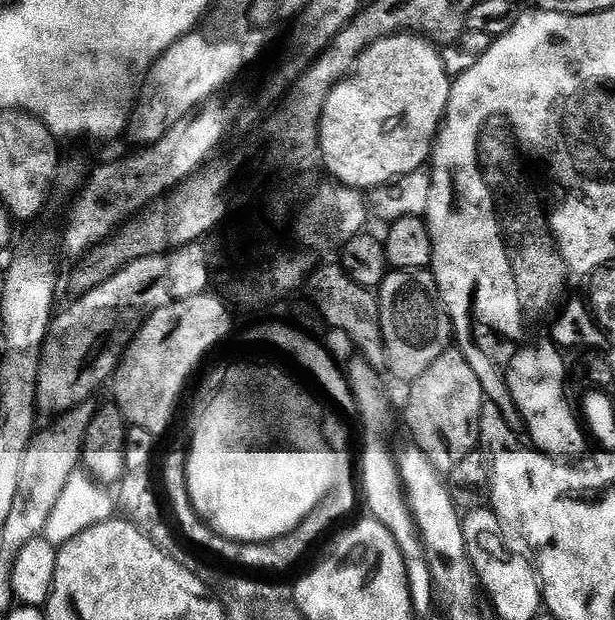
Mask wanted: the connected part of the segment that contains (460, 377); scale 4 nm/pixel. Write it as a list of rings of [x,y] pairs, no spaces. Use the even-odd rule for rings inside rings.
[[[449,349],[438,357],[432,365],[420,377],[411,380],[408,391],[408,404],[402,413],[402,423],[408,426],[412,434],[414,447],[421,451],[429,459],[430,464],[439,473],[450,473],[458,461],[466,458],[466,453],[477,450],[480,441],[480,414],[482,405],[486,402],[486,396],[482,385],[478,381],[478,373],[470,369],[470,361],[459,349]]]

